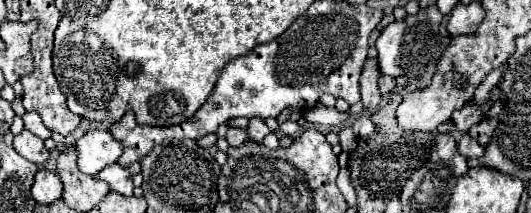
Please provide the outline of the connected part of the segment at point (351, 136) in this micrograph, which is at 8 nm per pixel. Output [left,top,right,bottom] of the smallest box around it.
[339,127,357,153]

